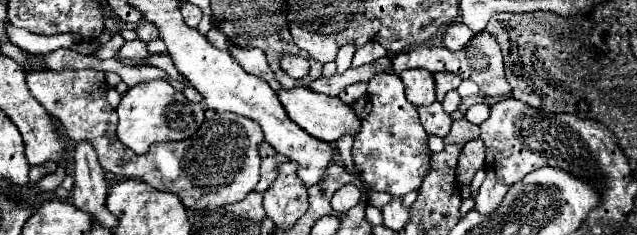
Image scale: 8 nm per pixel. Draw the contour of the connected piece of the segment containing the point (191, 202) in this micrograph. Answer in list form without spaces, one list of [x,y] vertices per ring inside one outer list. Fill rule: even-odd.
[[[41,70],[29,72],[27,84],[43,108],[57,118],[71,140],[89,140],[103,170],[117,176],[143,180],[149,186],[177,194],[187,210],[217,210],[245,198],[259,182],[259,144],[263,132],[257,122],[237,114],[217,114],[205,120],[193,138],[181,142],[161,142],[149,154],[133,154],[115,136],[117,112],[105,102],[105,72],[101,70]]]

